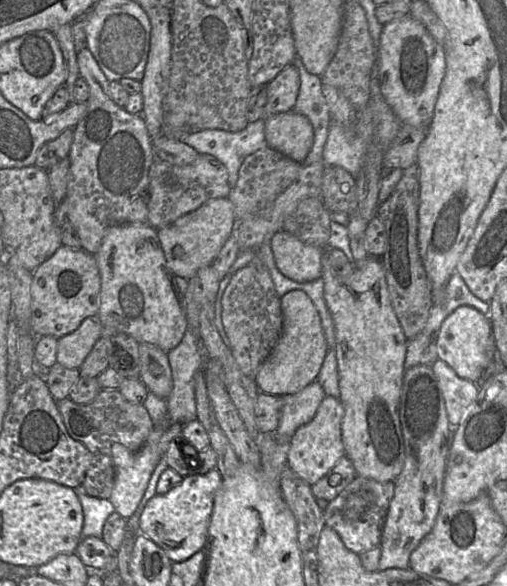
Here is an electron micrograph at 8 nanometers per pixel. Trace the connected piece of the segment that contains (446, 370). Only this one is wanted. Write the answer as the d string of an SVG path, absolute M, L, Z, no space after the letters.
M439 358L431 367L444 399L449 423L455 428L466 419L478 396L479 387L476 382L459 377Z

